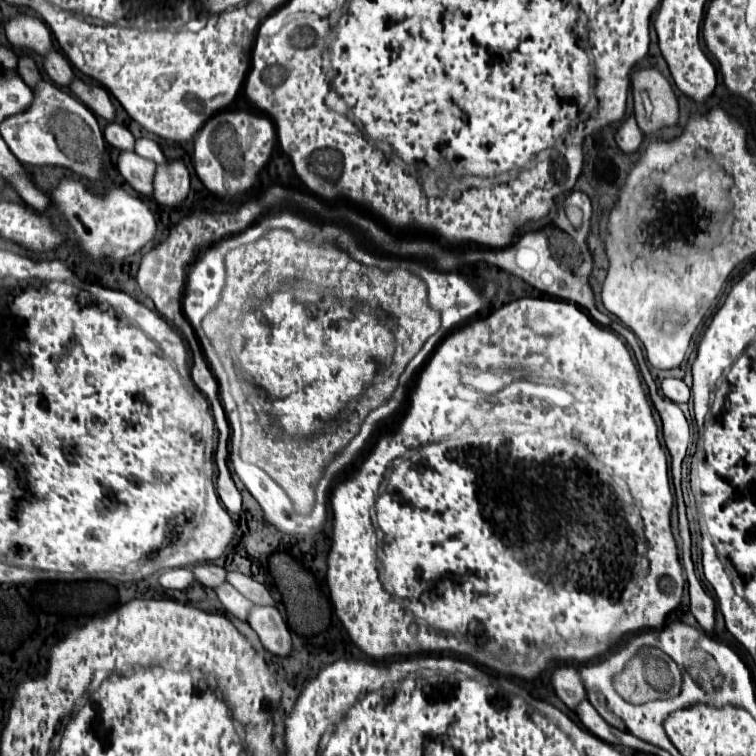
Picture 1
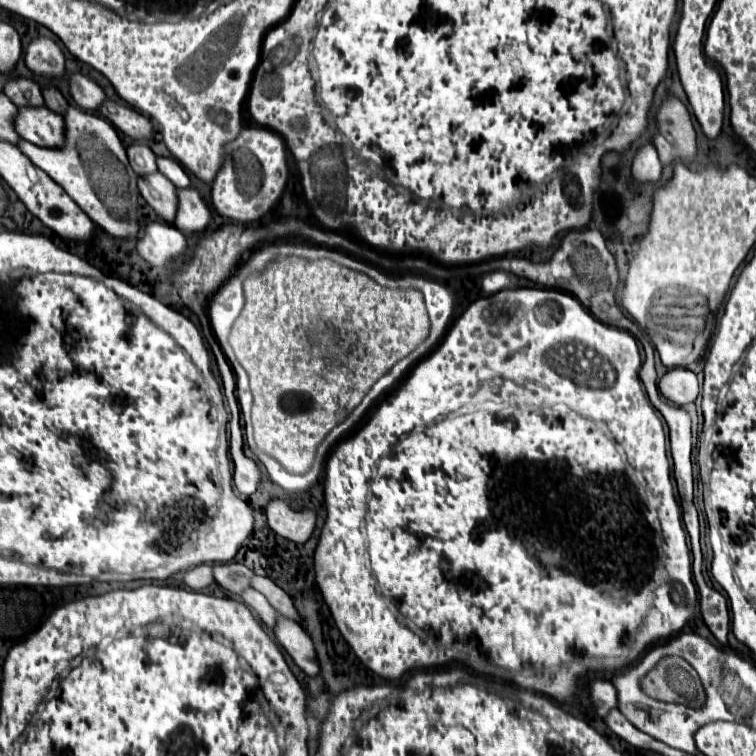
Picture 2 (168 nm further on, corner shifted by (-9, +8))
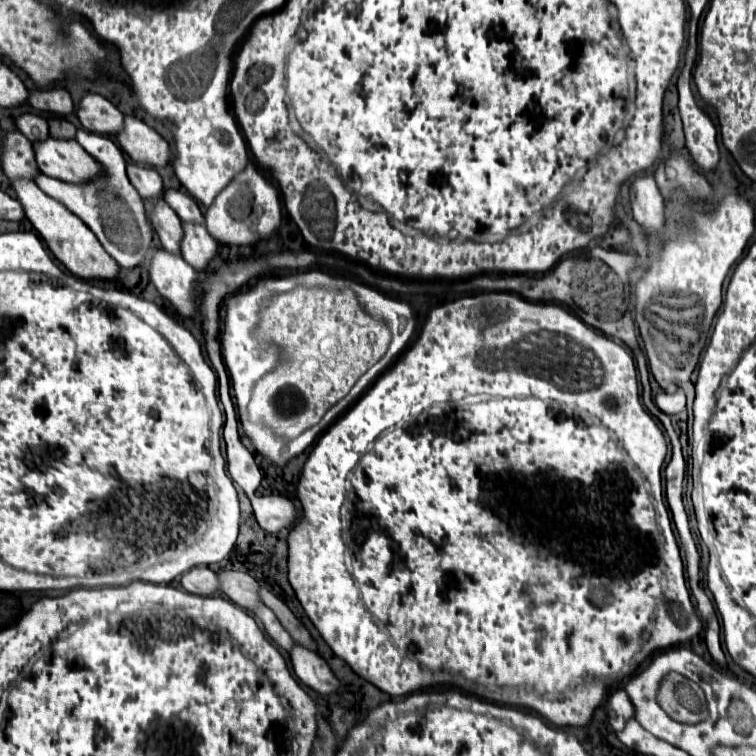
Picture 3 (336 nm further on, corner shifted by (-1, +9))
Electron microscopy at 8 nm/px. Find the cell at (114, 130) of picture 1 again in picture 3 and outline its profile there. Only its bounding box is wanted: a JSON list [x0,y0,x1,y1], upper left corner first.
[128,164,164,200]

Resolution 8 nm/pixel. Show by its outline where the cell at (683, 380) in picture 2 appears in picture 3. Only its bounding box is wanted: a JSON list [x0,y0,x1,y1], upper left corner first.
[656,390,686,414]

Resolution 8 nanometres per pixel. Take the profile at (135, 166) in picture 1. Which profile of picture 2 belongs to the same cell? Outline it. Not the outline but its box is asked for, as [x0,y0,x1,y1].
[138,171,176,223]

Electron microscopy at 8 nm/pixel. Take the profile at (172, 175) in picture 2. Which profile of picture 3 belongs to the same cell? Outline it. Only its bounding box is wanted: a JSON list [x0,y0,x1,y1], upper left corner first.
[164,190,204,224]

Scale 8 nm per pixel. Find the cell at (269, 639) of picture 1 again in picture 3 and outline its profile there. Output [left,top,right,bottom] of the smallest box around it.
[290,644,340,694]

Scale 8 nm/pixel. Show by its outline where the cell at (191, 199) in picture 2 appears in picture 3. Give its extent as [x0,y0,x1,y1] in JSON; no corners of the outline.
[182,224,218,272]

